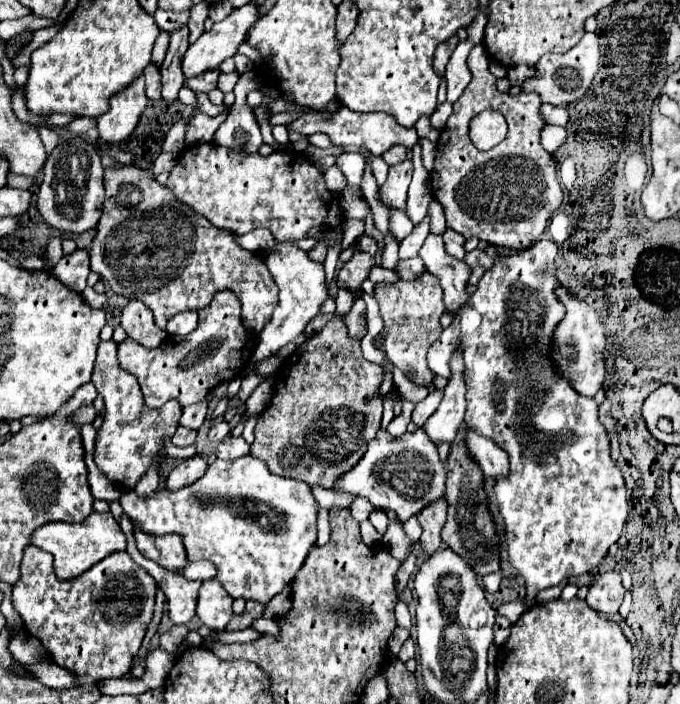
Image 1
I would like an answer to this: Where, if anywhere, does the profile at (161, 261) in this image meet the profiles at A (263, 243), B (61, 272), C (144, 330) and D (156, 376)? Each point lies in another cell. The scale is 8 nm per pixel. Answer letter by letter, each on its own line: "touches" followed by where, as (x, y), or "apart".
A: touches (246, 249)
B: touches (89, 261)
C: touches (151, 311)
D: touches (238, 302)

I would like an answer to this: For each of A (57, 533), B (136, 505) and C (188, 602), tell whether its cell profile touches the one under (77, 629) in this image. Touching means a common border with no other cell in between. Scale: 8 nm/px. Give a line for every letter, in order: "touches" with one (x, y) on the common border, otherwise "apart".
A: touches (78, 575)
B: apart
C: touches (141, 567)

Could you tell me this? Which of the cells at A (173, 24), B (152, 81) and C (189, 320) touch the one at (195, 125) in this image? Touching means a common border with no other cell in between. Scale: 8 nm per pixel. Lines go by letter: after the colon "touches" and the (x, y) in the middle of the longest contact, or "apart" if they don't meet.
A: apart
B: apart
C: apart

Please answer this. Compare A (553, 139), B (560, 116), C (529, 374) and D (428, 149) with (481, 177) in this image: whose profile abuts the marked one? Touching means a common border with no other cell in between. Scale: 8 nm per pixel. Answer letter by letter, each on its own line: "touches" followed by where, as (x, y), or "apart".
A: touches (541, 142)
B: touches (542, 115)
C: touches (530, 245)
D: touches (435, 158)

